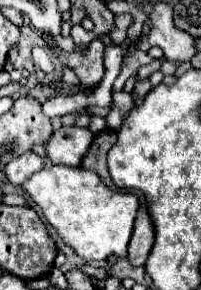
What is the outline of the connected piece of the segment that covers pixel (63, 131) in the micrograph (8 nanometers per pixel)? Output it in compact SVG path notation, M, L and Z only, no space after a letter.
M61 127L53 131L51 139L47 141L47 157L55 165L79 167L81 159L85 157L89 145L93 141L93 133L83 127Z

